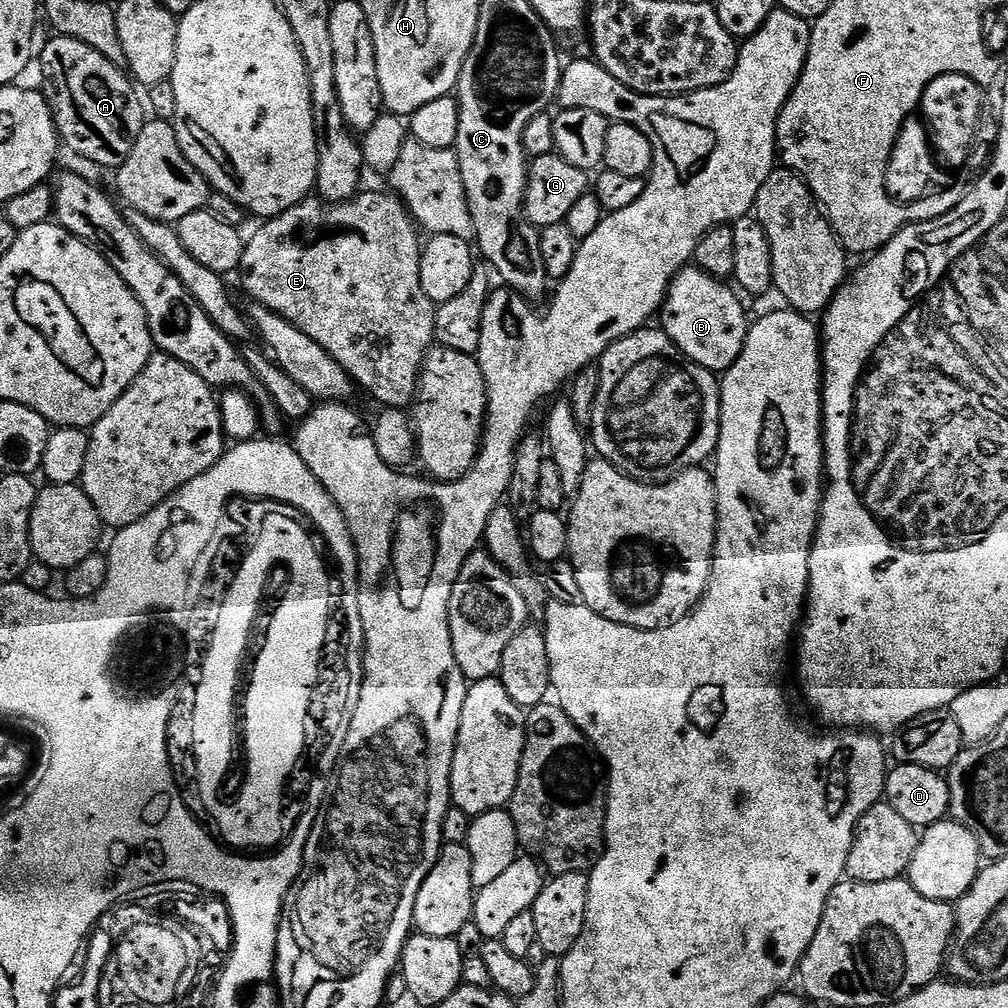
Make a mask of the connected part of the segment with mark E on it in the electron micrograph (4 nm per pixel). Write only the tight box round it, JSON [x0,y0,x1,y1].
[238,191,436,409]

